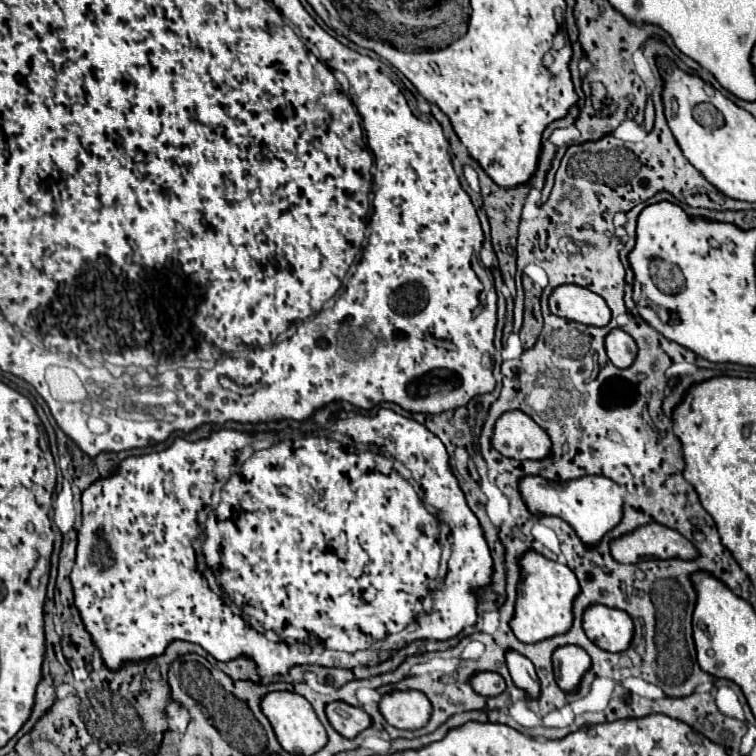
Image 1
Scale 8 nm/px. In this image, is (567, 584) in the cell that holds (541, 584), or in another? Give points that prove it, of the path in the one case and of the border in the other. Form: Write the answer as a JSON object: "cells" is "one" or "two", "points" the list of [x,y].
{"cells":"one","points":[[562,581]]}

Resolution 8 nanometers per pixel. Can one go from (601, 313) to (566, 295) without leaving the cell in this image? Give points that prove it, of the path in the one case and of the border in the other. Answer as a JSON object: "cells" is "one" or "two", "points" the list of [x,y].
{"cells":"one","points":[[601,312]]}

